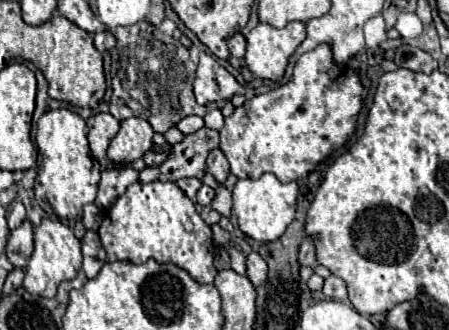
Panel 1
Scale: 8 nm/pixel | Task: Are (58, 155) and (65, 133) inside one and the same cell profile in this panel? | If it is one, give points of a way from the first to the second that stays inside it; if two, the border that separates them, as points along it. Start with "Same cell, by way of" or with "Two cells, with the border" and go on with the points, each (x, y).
Same cell, by way of (57, 143)

